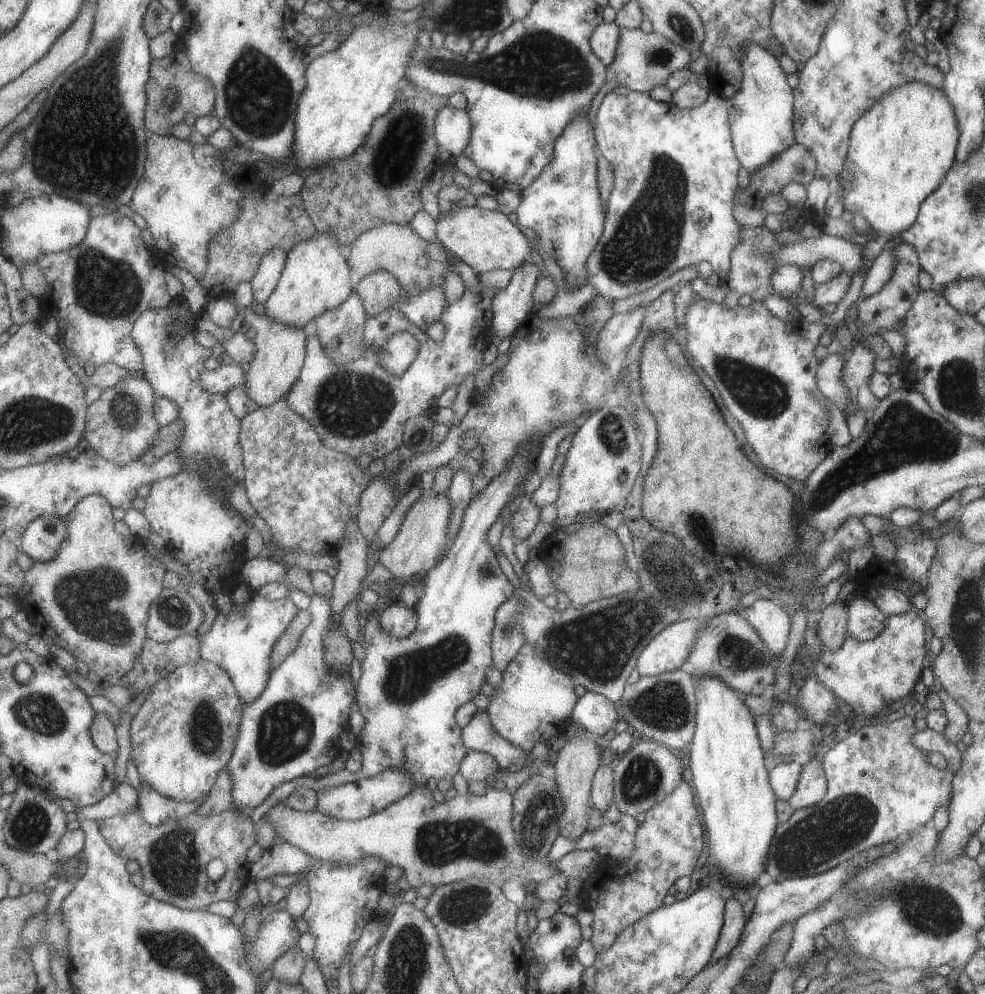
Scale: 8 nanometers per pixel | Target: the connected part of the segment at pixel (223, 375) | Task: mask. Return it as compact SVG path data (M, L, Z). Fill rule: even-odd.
M240 364L220 365L213 370L204 370L202 386L208 393L226 395L234 386L246 386L246 372Z

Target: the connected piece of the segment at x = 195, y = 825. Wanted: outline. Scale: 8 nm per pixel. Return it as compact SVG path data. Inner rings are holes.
M141 808L130 815L108 817L100 821L105 840L125 860L136 861L144 874L144 891L166 903L192 911L207 911L219 900L238 902L241 891L251 880L248 852L257 842L259 824L253 820L225 820L221 818L195 818L195 813L181 820L167 821L161 826L151 826L142 817ZM216 858L228 864L227 874L218 884L217 892L208 889L207 865Z

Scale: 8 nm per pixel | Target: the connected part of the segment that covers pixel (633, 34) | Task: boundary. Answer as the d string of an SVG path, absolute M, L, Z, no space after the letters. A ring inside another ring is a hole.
M620 29L619 40L609 75L615 78L619 85L632 91L648 92L655 85L664 83L666 77L675 70L687 68L690 64L689 51L676 45L657 33L643 33L636 29Z

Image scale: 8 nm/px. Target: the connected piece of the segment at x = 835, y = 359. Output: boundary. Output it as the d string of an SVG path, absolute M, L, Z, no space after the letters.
M834 353L822 358L815 370L815 385L817 389L828 400L835 403L846 417L845 406L847 403L846 390L840 382L840 370L843 358L841 353Z

